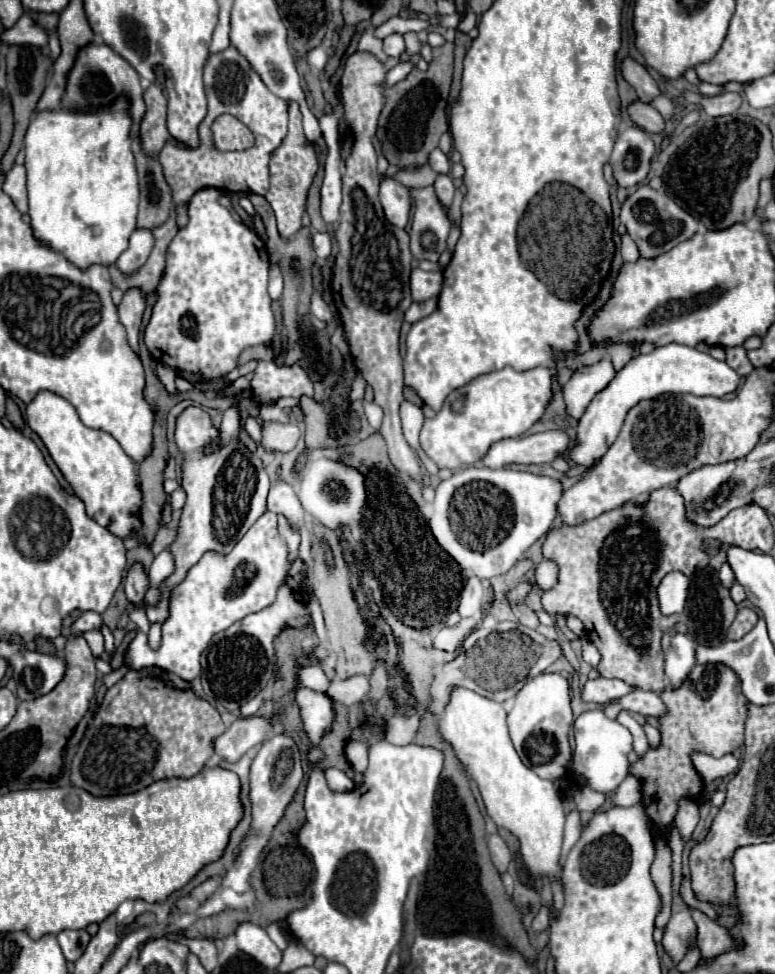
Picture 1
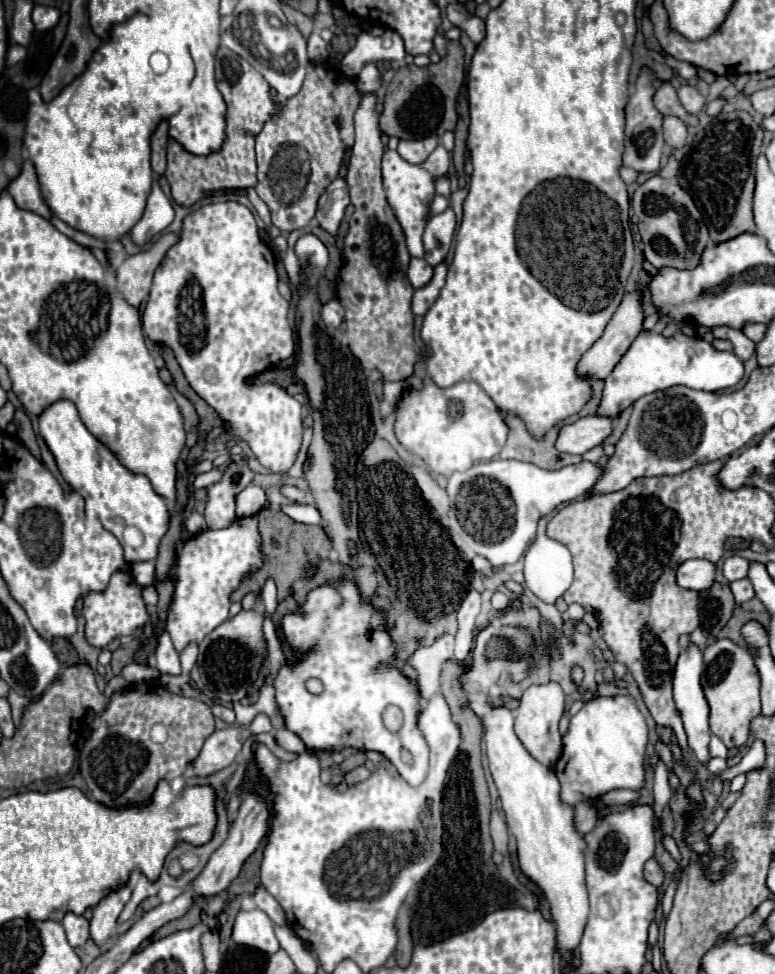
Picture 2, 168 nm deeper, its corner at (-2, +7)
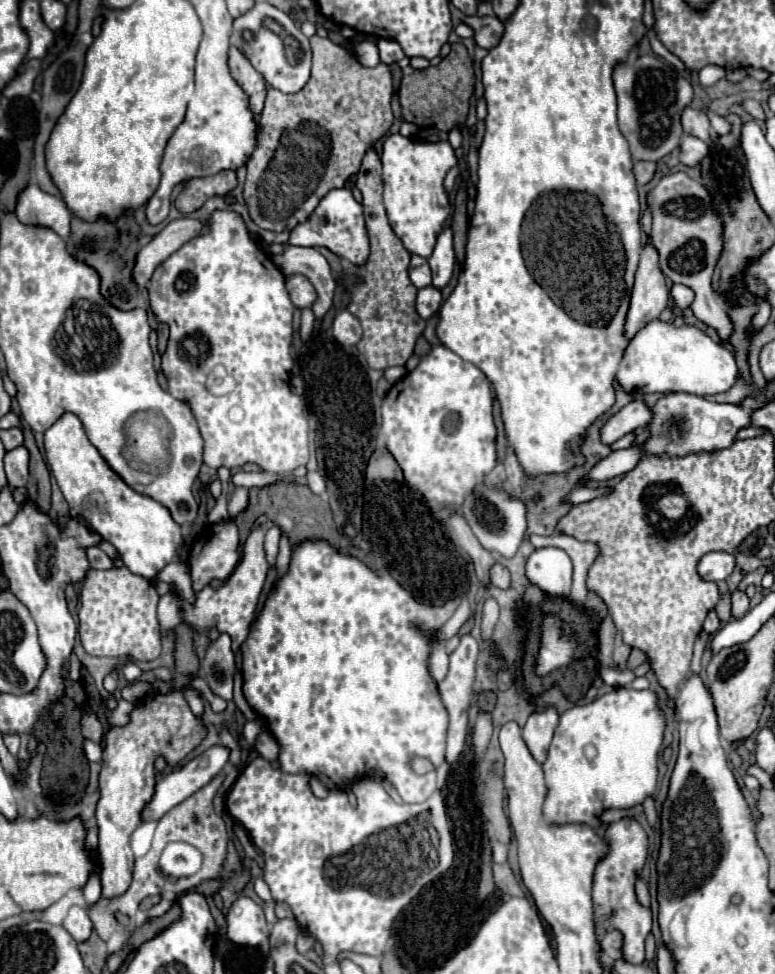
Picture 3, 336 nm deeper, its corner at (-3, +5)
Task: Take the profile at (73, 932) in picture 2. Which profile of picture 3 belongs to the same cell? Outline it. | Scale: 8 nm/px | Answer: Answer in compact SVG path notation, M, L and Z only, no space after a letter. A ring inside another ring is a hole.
M73 906L73 908L69 910L63 926L65 926L65 930L67 930L77 942L85 942L85 940L89 938L91 930L93 930L91 920L89 920L85 908L79 908L79 906Z

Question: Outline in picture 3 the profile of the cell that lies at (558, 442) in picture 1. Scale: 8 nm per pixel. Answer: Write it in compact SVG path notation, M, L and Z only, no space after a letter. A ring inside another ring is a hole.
M633 400L625 408L621 408L613 418L609 418L609 422L601 430L601 440L605 444L613 444L615 440L633 432L635 428L647 426L651 418L653 418L651 408L643 400Z

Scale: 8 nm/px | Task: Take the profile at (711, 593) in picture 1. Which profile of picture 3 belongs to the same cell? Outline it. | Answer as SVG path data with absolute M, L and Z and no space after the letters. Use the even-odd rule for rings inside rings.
M723 580L717 582L717 584L719 584L721 598L719 598L717 606L715 606L715 612L717 612L721 622L729 622L731 620L731 592L729 592L729 588L727 588L727 584Z

